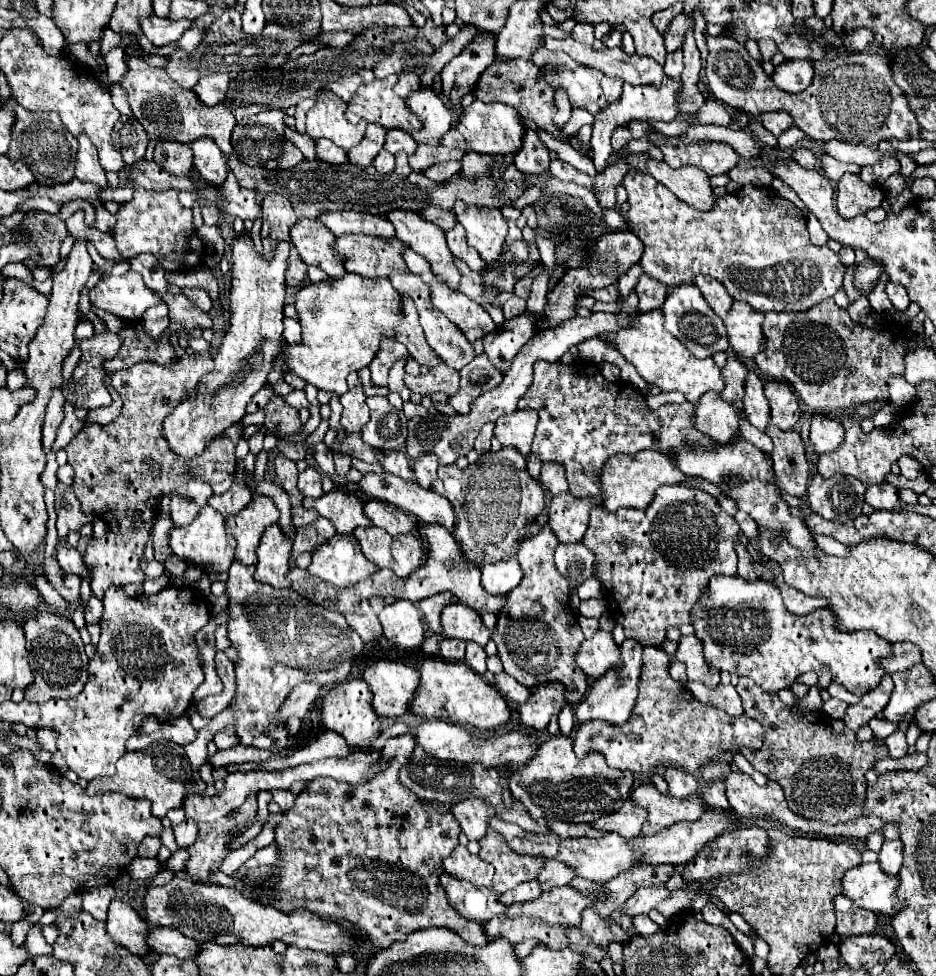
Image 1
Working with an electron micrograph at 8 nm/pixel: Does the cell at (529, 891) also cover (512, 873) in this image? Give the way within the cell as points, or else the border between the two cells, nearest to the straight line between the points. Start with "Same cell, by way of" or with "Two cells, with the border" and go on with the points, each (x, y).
Two cells, with the border (500, 894), (506, 893), (507, 891), (514, 889), (519, 883), (537, 880)

